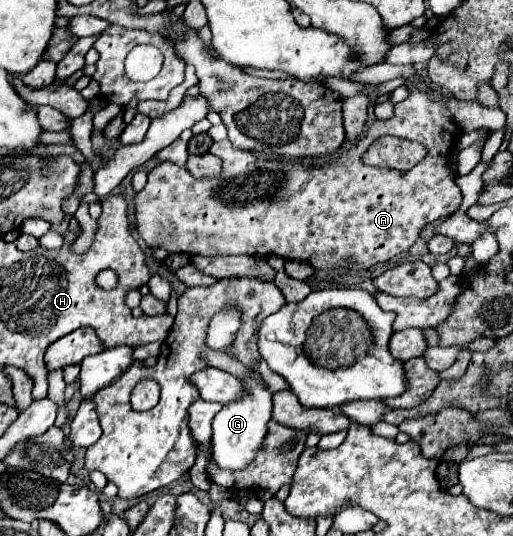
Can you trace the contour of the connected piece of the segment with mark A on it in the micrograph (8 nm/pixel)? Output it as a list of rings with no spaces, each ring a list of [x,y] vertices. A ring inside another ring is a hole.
[[[406,82],[406,86],[412,90],[410,98],[406,98],[404,102],[398,102],[396,108],[394,108],[394,116],[390,120],[374,120],[374,124],[366,130],[366,134],[346,152],[342,154],[340,158],[334,160],[334,164],[324,164],[320,168],[312,168],[312,166],[304,166],[300,162],[288,162],[288,160],[264,160],[264,158],[256,158],[252,152],[248,150],[240,150],[240,148],[234,148],[230,144],[230,140],[220,140],[220,142],[214,142],[210,146],[210,152],[216,154],[220,160],[222,160],[222,172],[218,176],[210,176],[210,178],[194,178],[190,176],[190,172],[186,172],[182,166],[174,166],[172,162],[160,162],[156,164],[150,172],[148,172],[148,184],[144,186],[142,192],[138,192],[134,196],[134,206],[136,206],[136,230],[140,234],[140,238],[148,244],[148,246],[164,246],[170,242],[170,238],[174,240],[176,248],[174,250],[180,250],[180,252],[188,252],[188,254],[202,254],[202,256],[226,256],[226,254],[246,254],[246,256],[280,256],[284,260],[302,260],[302,262],[308,262],[316,272],[318,270],[336,270],[340,266],[344,268],[350,268],[350,270],[368,270],[370,266],[374,266],[376,262],[386,262],[390,258],[394,258],[396,254],[400,252],[406,252],[418,238],[420,230],[438,220],[438,218],[446,218],[446,216],[452,216],[460,202],[462,202],[462,192],[460,188],[456,186],[456,182],[450,178],[448,174],[448,164],[450,164],[450,148],[456,148],[456,140],[460,140],[460,126],[454,122],[454,116],[448,112],[448,108],[440,102],[434,102],[430,100],[426,94],[422,94],[418,88],[414,88],[412,82]],[[384,134],[392,134],[392,136],[400,136],[400,138],[406,138],[406,140],[416,140],[420,144],[424,144],[428,148],[428,156],[422,164],[414,166],[410,172],[394,172],[394,170],[388,170],[388,168],[372,168],[372,166],[364,166],[362,164],[362,154],[366,152],[366,148],[380,136]]]

